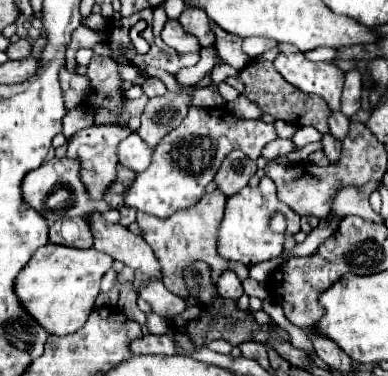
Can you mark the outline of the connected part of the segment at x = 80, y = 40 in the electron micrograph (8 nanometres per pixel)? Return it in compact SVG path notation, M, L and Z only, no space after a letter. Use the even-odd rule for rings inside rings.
M77 27L77 31L73 31L71 35L71 43L67 45L67 69L75 71L77 61L75 61L75 53L81 47L93 47L93 43L101 41L101 33L99 31L91 31L87 27Z

